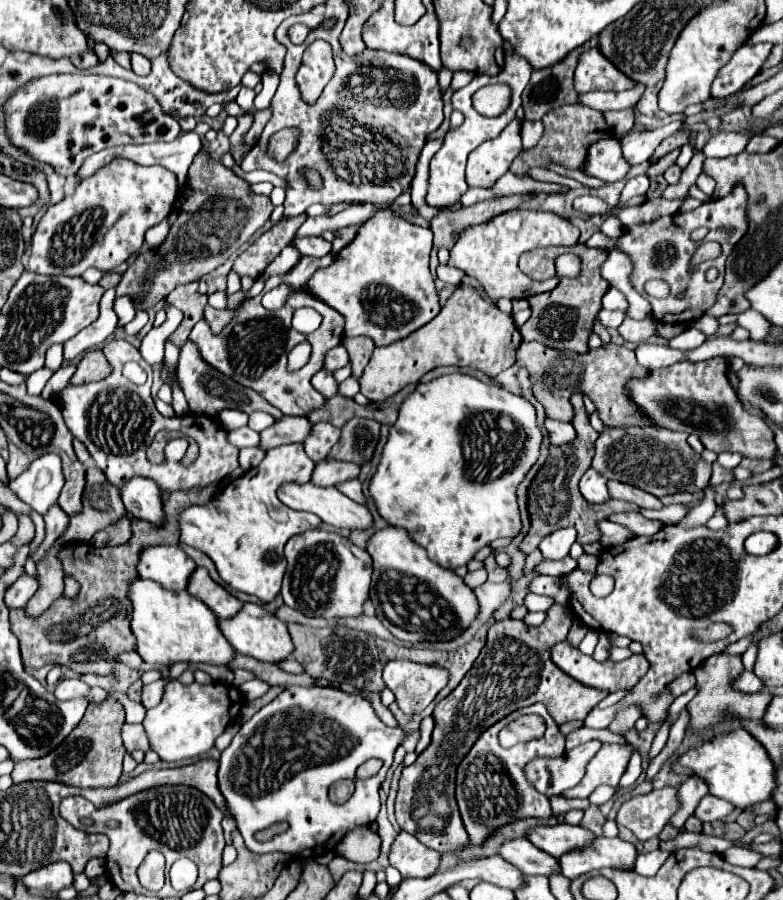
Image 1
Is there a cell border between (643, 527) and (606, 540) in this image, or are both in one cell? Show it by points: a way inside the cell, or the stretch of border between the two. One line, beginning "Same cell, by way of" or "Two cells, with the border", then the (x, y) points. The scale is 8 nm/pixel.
Two cells, with the border (613, 519), (616, 523), (625, 525), (627, 528), (630, 528), (632, 530), (632, 533), (635, 533), (635, 536)

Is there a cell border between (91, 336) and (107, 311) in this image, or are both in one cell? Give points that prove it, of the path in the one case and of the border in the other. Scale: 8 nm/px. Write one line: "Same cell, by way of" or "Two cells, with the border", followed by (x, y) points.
Same cell, by way of (106, 327)

